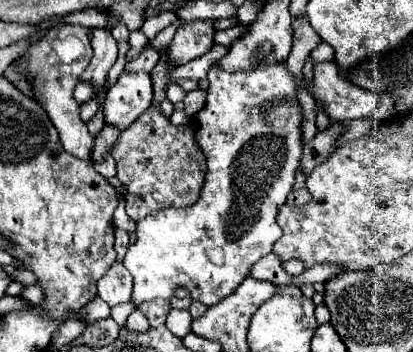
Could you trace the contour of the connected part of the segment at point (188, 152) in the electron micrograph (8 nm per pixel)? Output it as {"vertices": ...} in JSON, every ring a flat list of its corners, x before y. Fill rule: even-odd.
{"vertices":[[146,109,112,149,118,179,128,185,126,213,132,221,148,217,148,213,168,207,190,207,200,197,206,181,206,161,192,141,192,125,174,127,160,109]]}

